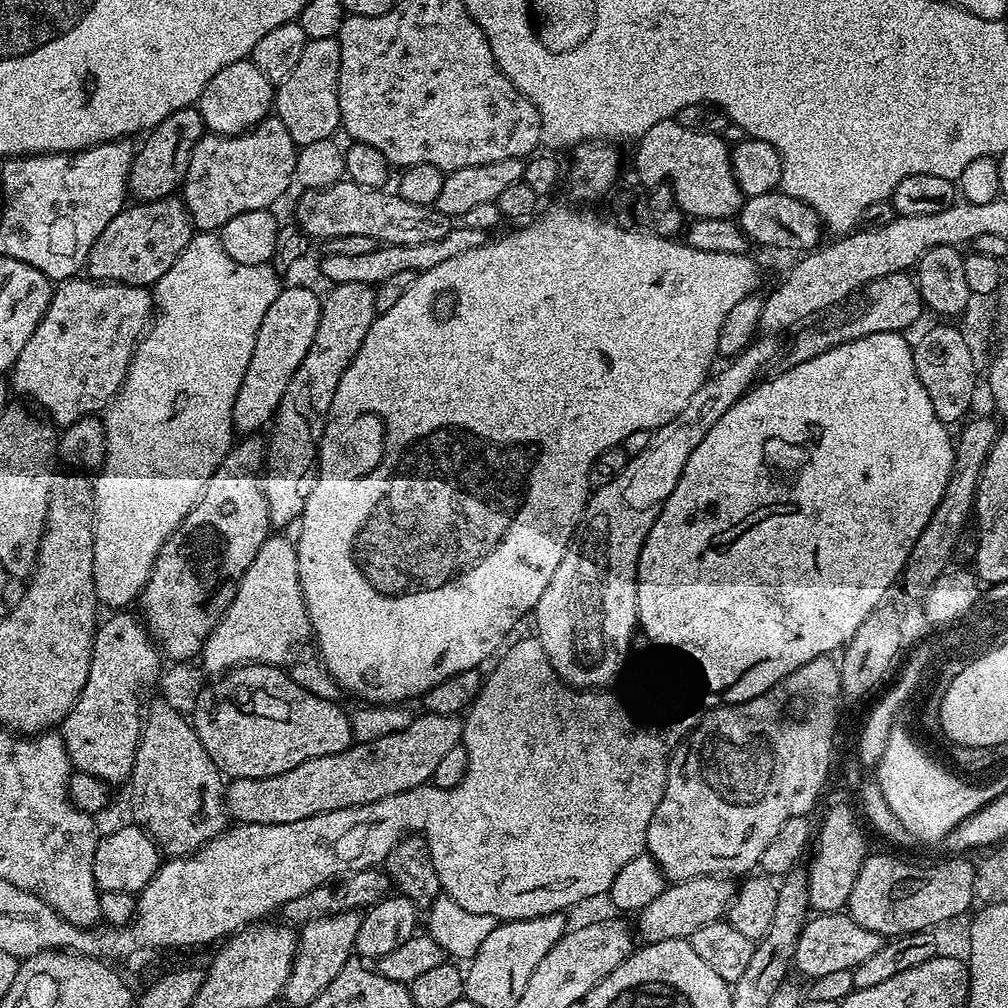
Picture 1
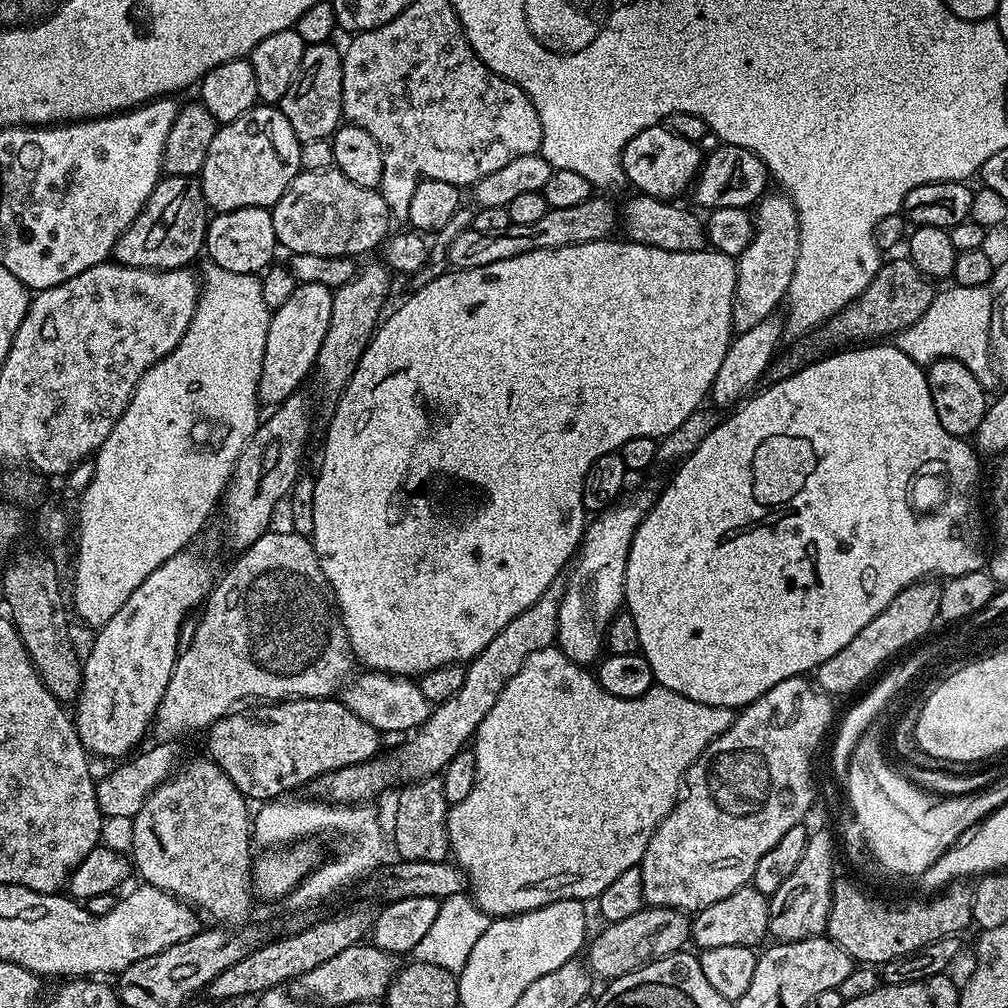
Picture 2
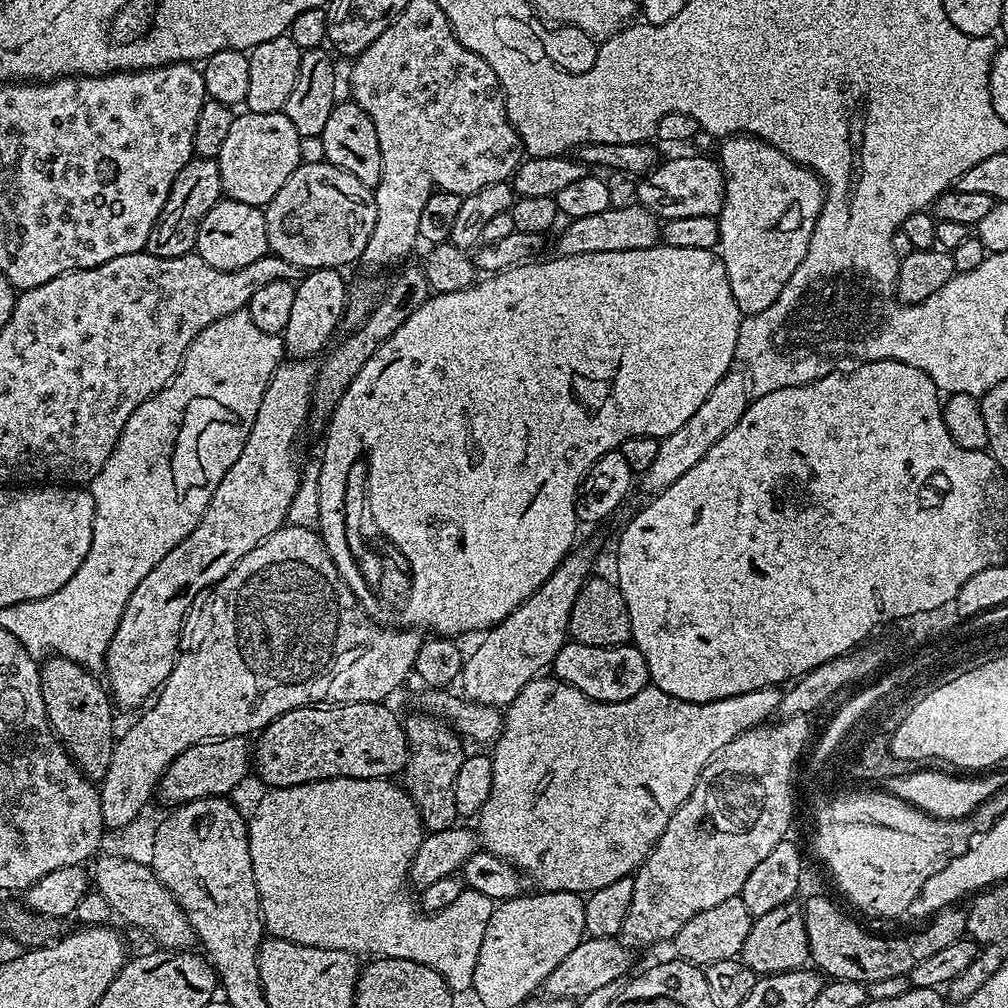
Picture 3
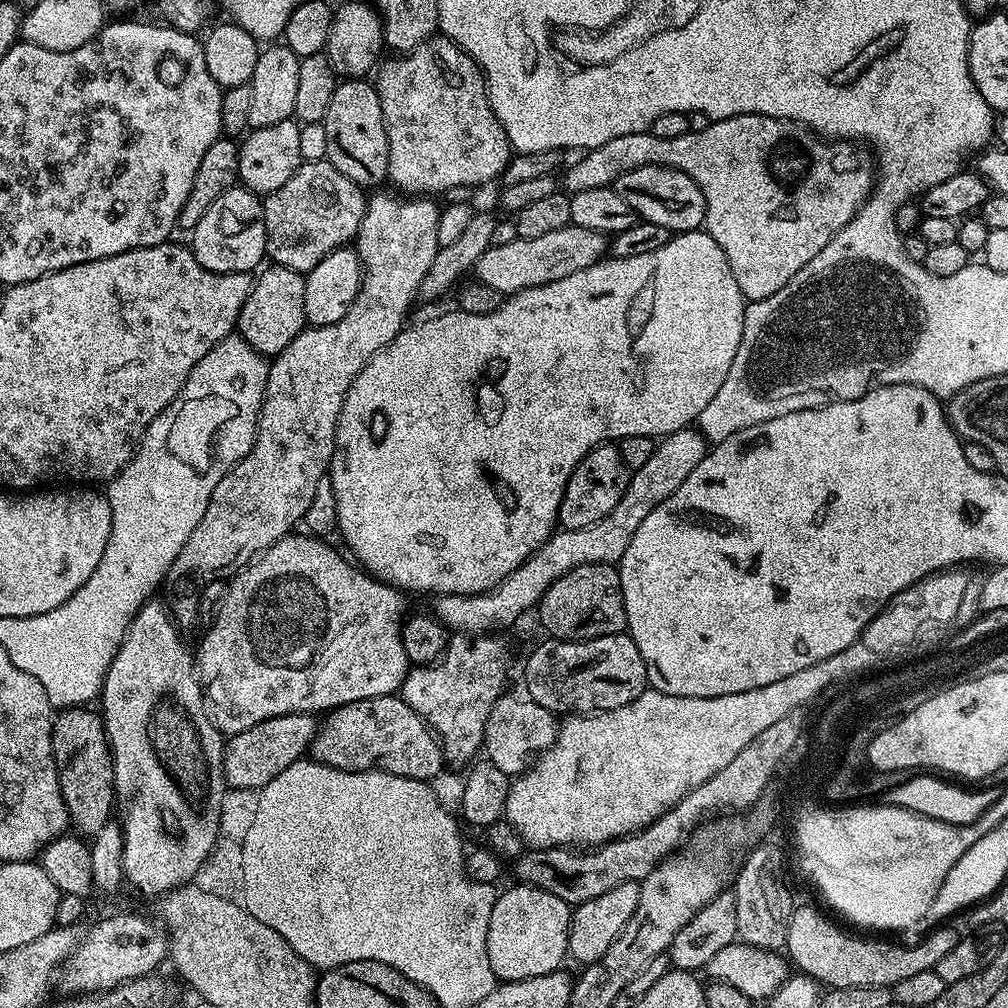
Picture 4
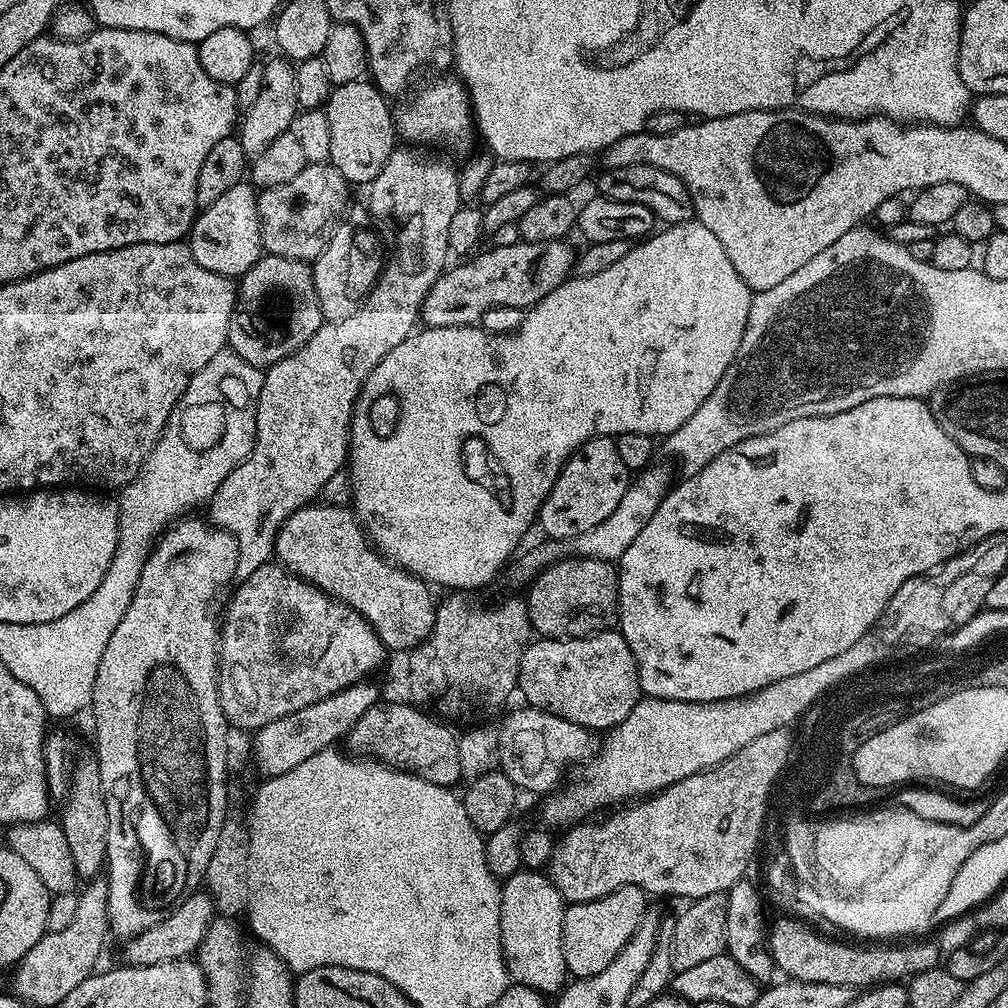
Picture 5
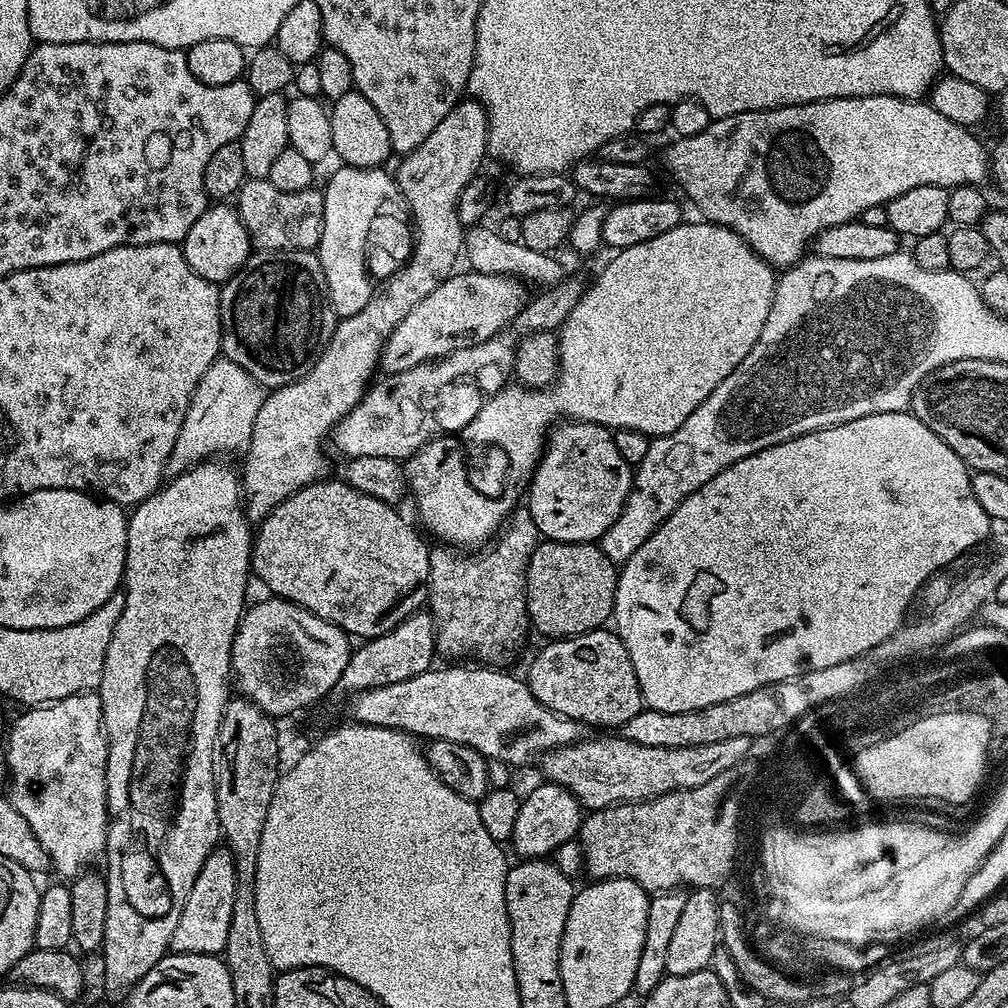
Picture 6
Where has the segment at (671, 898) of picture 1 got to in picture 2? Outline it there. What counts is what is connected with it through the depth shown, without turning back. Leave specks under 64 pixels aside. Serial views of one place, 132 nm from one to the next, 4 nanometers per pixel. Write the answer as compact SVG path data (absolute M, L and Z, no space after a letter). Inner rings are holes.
M645 906L638 914L630 914L630 918L622 918L622 922L605 923L600 933L591 937L586 948L586 963L593 977L611 982L619 976L644 968L655 960L667 960L675 957L690 940L690 920L677 908L654 908Z

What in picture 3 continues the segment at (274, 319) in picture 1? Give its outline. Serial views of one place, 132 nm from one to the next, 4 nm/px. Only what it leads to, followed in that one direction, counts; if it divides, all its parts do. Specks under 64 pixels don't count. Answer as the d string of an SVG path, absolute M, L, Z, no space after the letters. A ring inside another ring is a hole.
M313 268L296 284L290 322L286 322L282 333L284 350L289 357L298 360L316 358L329 347L328 339L336 327L341 327L344 308L348 304L348 284L340 276L343 275L334 268Z

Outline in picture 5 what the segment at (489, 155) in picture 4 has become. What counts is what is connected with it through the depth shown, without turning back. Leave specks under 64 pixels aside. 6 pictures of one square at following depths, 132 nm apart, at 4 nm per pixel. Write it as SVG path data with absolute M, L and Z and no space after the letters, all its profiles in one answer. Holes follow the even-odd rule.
M455 75L448 76L445 80L436 80L428 84L409 104L404 104L394 112L396 135L408 146L424 146L420 144L449 144L456 152L468 152L472 148L472 136L474 140L474 117L472 115L472 103L468 101L468 91L464 84Z

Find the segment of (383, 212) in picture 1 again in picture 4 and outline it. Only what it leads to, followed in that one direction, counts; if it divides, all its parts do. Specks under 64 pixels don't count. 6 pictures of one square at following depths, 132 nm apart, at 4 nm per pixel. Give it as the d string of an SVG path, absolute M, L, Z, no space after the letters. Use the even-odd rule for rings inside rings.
M327 159L310 160L301 163L286 186L267 193L262 203L268 239L267 259L273 265L307 274L322 258L355 241L362 226L366 192Z

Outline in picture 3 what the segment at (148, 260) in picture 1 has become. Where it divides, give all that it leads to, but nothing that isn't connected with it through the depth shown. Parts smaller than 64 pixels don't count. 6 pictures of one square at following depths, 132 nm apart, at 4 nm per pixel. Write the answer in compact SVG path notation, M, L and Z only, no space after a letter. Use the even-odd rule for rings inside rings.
M196 156L174 178L174 186L162 206L162 214L154 222L154 230L150 230L148 251L151 256L174 258L189 255L196 247L198 226L202 226L202 218L210 214L210 210L222 199L222 174L218 170L215 158Z

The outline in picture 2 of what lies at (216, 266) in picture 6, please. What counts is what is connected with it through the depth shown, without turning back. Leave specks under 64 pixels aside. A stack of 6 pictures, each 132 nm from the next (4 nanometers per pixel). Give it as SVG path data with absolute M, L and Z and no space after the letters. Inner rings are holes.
M239 208L215 213L208 221L204 247L207 259L222 266L222 270L230 270L234 274L263 273L278 253L271 211L267 208Z

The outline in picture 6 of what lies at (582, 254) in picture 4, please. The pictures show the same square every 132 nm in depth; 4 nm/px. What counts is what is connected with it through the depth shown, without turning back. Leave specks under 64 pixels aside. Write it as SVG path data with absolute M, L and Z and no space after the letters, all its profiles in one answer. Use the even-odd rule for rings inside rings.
M457 271L434 286L434 290L430 290L430 294L426 294L426 298L422 298L422 302L418 302L418 306L394 326L394 334L390 334L380 355L379 371L396 375L448 356L453 349L472 347L500 334L524 308L524 288L525 285L515 276Z

